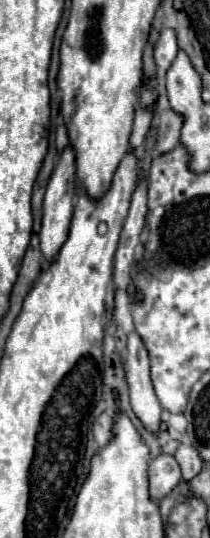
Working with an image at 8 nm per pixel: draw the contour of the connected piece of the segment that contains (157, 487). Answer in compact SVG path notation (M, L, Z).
M160 454L148 466L148 482L150 482L150 500L160 502L180 484L180 466L174 456Z

